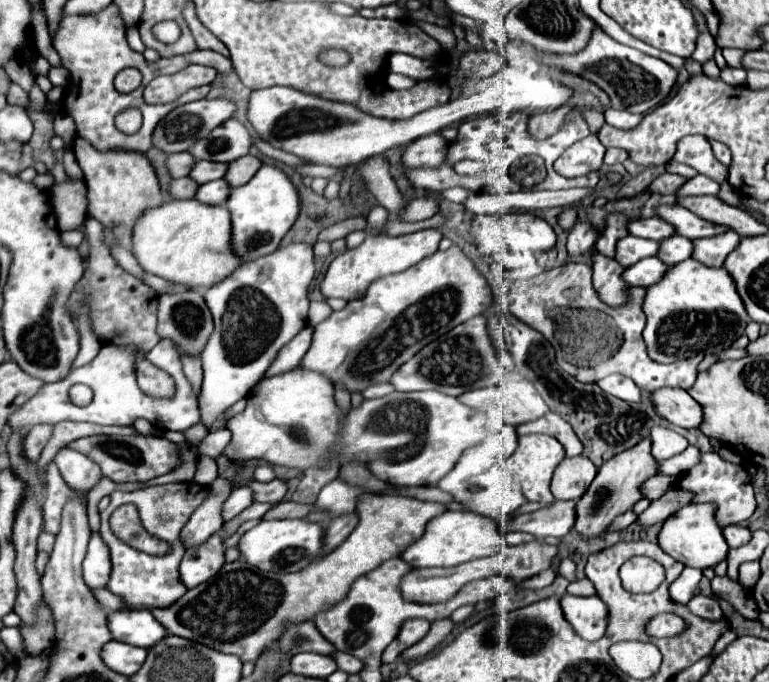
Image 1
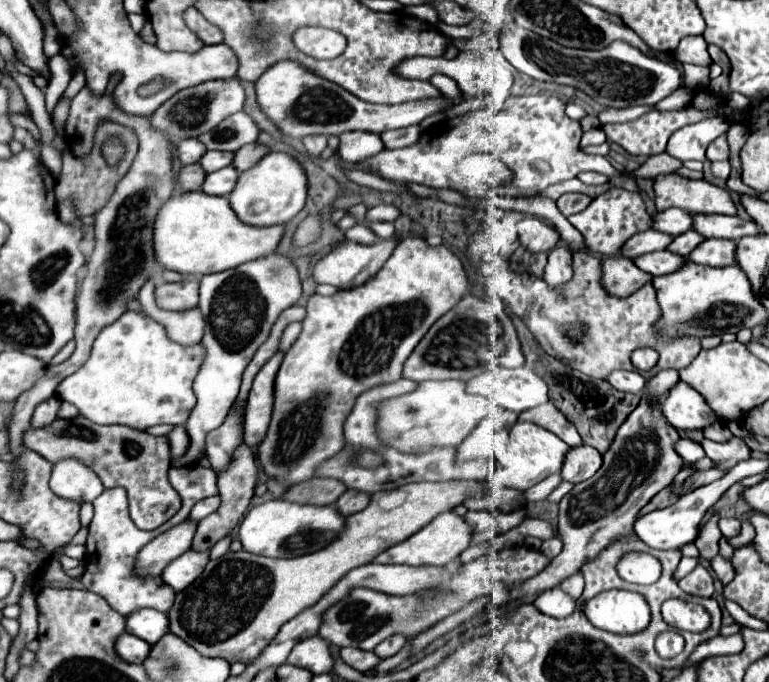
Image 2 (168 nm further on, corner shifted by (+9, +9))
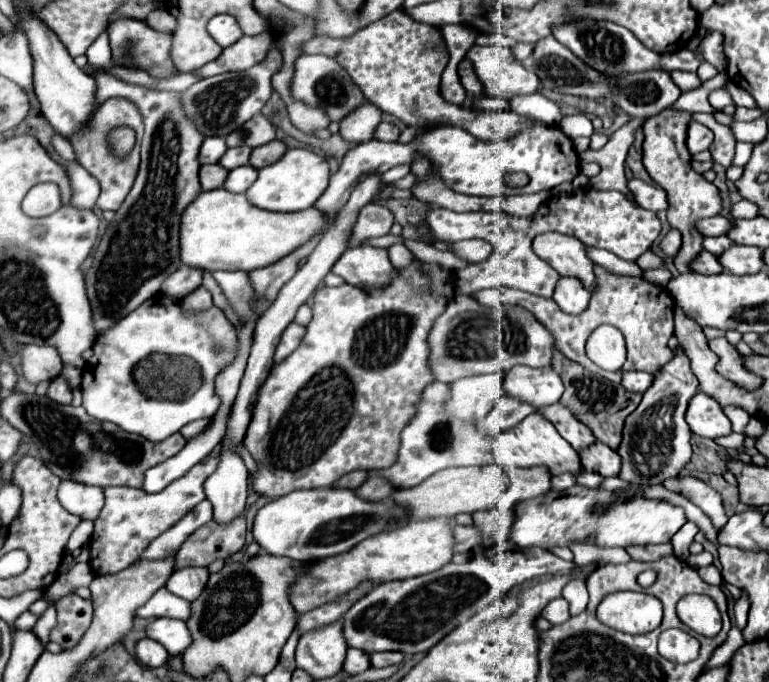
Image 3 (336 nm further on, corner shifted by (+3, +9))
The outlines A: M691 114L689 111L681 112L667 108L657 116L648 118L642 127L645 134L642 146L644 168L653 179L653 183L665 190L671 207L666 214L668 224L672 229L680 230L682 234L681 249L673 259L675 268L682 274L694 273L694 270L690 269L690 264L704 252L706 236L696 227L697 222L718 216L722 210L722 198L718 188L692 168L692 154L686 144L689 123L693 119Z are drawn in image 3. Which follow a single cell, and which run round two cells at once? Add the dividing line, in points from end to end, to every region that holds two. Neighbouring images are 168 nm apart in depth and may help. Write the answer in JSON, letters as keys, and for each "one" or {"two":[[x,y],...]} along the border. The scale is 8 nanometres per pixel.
{"A":"one"}

